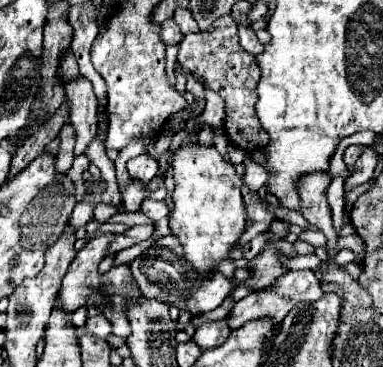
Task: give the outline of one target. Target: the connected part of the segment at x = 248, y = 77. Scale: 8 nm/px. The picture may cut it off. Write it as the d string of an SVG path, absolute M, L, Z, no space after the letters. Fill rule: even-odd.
M222 16L216 20L210 32L198 32L184 36L178 52L178 62L200 76L208 90L214 90L226 104L226 118L224 118L224 134L228 136L230 144L244 150L254 152L268 146L268 132L264 132L258 116L256 116L256 84L260 80L260 66L254 56L248 56L244 48L240 48L238 40L238 26L230 16Z

